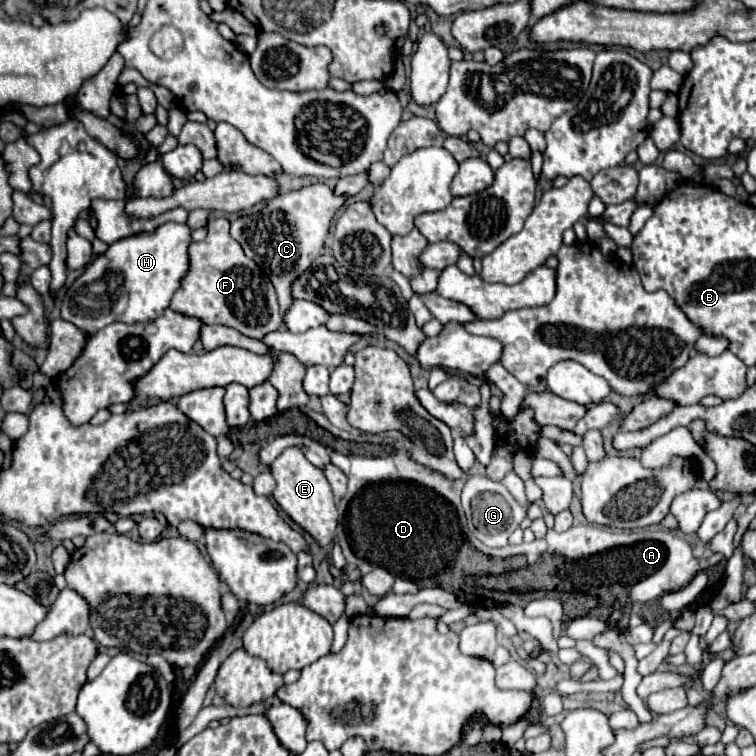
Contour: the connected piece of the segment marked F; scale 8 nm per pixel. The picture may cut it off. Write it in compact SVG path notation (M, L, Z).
M223 216L209 218L207 238L193 242L189 248L191 272L183 278L183 284L171 298L169 308L183 316L193 316L205 324L229 326L243 336L261 340L265 334L275 332L283 318L279 314L279 302L275 288L263 270L243 254L237 240L229 236L229 220Z

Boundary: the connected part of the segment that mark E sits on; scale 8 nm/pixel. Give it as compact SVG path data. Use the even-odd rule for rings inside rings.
M289 446L271 464L271 474L277 480L277 486L273 490L273 498L277 500L277 504L321 546L331 544L337 526L337 506L323 468L313 466L297 446Z

